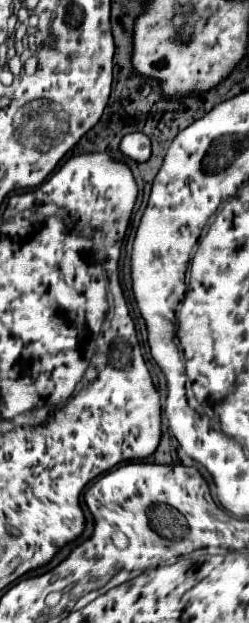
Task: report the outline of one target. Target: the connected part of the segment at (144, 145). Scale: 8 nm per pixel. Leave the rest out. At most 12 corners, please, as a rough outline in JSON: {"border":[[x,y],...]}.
{"border":[[143,133],[121,139],[121,153],[137,163],[151,157],[151,143]]}

